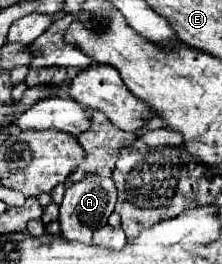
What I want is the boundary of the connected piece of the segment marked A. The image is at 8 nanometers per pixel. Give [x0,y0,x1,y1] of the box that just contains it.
[60,178,116,244]

